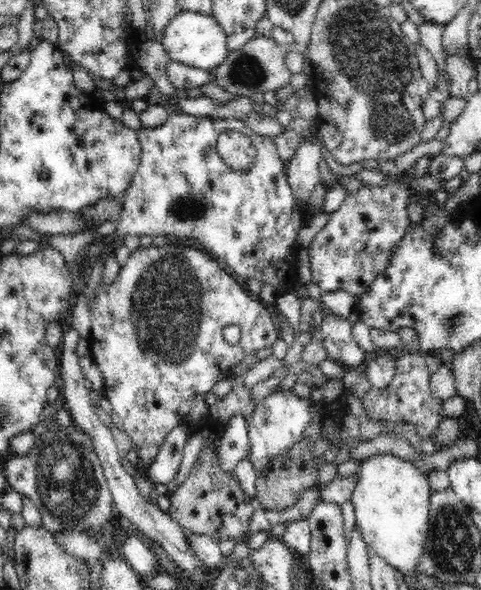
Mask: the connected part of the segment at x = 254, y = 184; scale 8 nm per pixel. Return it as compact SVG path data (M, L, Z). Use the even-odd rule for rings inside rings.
M176 109L159 127L141 126L136 129L136 134L142 153L138 169L125 189L123 209L117 218L117 231L107 238L113 249L122 243L126 235L174 235L182 239L194 237L200 241L206 253L210 253L241 282L255 279L263 285L268 284L274 289L276 298L298 285L295 274L295 259L299 250L296 237L308 218L304 205L300 206L294 198L287 174L282 172L282 159L278 155L274 137L258 135L238 119L192 117ZM228 130L247 135L256 148L255 167L247 172L232 170L218 153L218 136Z

